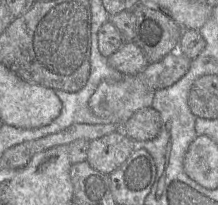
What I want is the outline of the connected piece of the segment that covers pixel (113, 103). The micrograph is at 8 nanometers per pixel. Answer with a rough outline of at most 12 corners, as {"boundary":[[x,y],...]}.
{"boundary":[[178,50],[136,75],[102,81],[89,100],[109,117],[130,98],[172,86],[192,60]]}

